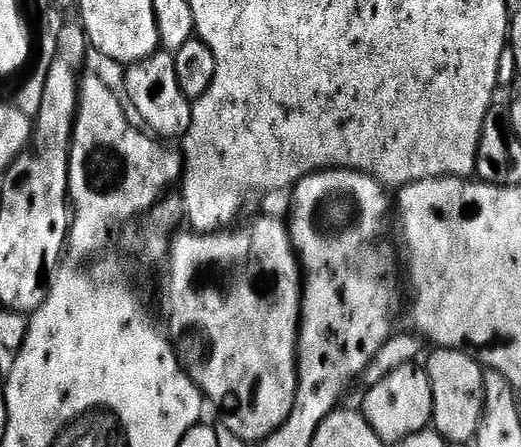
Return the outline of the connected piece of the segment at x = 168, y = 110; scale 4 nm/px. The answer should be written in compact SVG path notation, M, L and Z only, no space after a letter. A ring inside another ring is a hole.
M159 51L153 53L150 57L146 57L142 61L137 61L136 64L129 66L125 70L126 73L126 97L125 100L130 100L129 108L135 109L138 112L137 120L141 122L143 126L155 138L158 139L170 139L166 137L178 137L177 139L185 138L188 127L192 123L192 111L190 110L191 101L186 98L184 91L180 91L180 83L176 80L176 63L173 56L169 52Z

